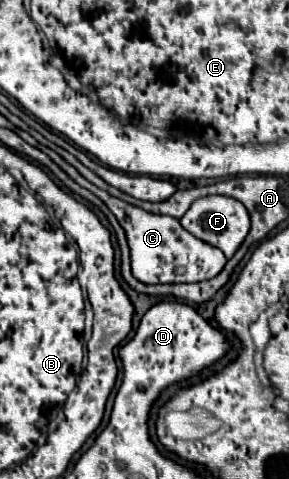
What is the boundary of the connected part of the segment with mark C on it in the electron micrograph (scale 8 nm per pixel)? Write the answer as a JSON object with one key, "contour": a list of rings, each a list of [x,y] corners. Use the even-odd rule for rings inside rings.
{"contour":[[[50,152],[50,158],[80,186],[88,188],[90,192],[94,192],[98,198],[102,198],[108,208],[114,212],[114,216],[118,218],[120,226],[126,230],[126,238],[130,244],[130,254],[132,254],[132,272],[134,276],[138,276],[138,280],[144,280],[146,284],[174,284],[174,282],[202,282],[202,280],[210,280],[214,278],[226,264],[226,256],[210,246],[204,244],[202,240],[198,240],[196,236],[190,236],[190,232],[186,232],[182,228],[182,224],[172,218],[172,216],[160,216],[160,214],[150,214],[150,212],[134,212],[132,204],[126,204],[118,198],[112,198],[108,192],[100,190],[98,186],[90,184],[74,166],[70,166],[66,160],[62,160],[58,154]],[[174,266],[184,266],[186,274],[178,276],[174,274]]]}

